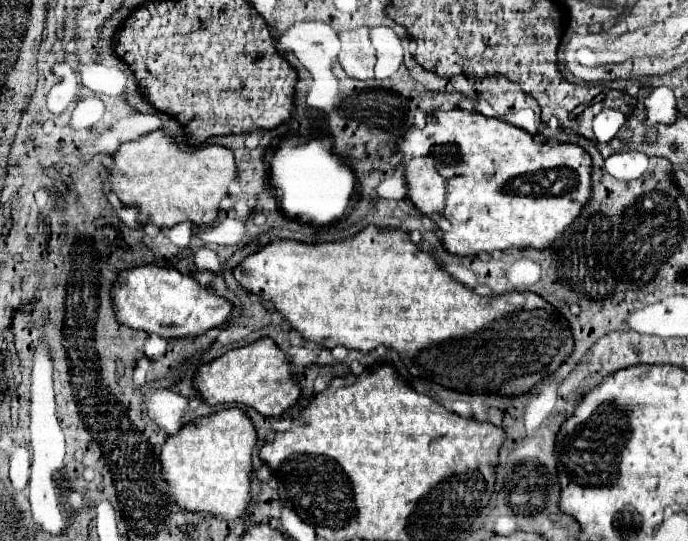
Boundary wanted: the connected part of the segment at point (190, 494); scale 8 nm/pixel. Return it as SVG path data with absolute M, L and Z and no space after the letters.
M236 406L186 424L166 440L160 454L172 498L190 512L208 512L224 520L242 518L252 498L252 450L256 440L256 428L250 416Z

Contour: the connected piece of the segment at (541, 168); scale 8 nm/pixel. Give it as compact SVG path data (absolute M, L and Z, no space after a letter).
M436 110L422 130L412 128L398 142L404 154L408 198L428 218L436 220L444 248L460 256L476 256L508 248L552 248L566 228L580 218L592 196L592 174L580 174L584 148L568 142L540 142L526 130L468 110Z

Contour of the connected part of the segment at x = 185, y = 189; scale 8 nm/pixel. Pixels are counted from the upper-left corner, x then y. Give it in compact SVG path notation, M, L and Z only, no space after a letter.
M154 130L140 140L124 142L114 152L114 168L110 172L112 190L124 204L138 206L148 222L158 228L170 228L184 220L196 226L212 224L218 218L218 204L228 196L228 186L238 178L232 150L210 144L204 152L184 152L178 142L164 130Z

